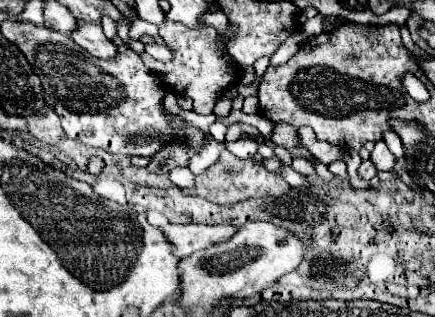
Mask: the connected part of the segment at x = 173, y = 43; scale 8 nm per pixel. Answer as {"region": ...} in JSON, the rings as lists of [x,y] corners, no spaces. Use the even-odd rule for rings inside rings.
{"region":[[[165,20],[159,26],[159,36],[163,42],[173,50],[171,62],[157,62],[149,54],[141,52],[143,64],[161,78],[161,82],[175,94],[189,96],[193,100],[193,110],[197,114],[211,114],[217,100],[223,96],[223,92],[235,84],[235,74],[239,72],[239,64],[231,58],[227,52],[227,41],[236,32],[236,26],[229,23],[226,32],[226,41],[219,46],[215,40],[219,32],[213,27],[201,27],[191,30],[185,24]]]}

